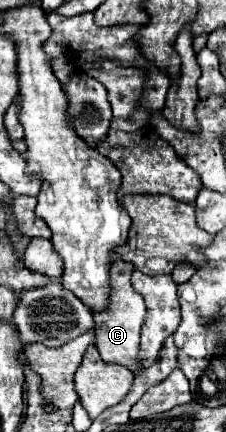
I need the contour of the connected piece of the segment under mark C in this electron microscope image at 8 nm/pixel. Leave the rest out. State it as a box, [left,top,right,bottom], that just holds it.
[93,256,145,372]

